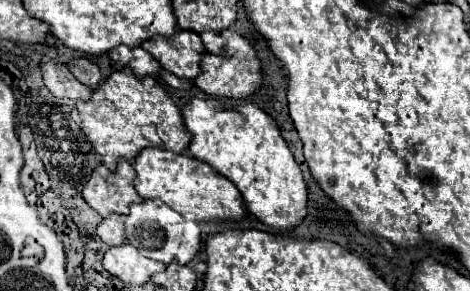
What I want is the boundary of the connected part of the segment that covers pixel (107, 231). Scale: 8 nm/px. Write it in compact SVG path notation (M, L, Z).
M109 216L97 226L97 236L109 246L127 244L125 240L125 222L121 216Z

